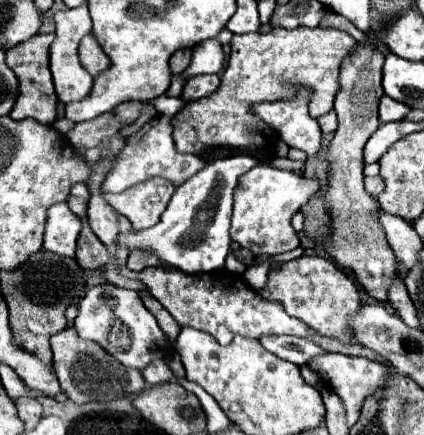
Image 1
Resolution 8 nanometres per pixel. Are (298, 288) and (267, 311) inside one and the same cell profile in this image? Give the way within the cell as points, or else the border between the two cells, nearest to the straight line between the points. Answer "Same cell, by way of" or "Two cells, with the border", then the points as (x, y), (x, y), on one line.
Two cells, with the border (260, 294), (264, 299), (280, 302), (290, 317), (300, 319), (301, 322), (305, 323), (305, 326), (317, 331), (317, 334), (326, 336)

